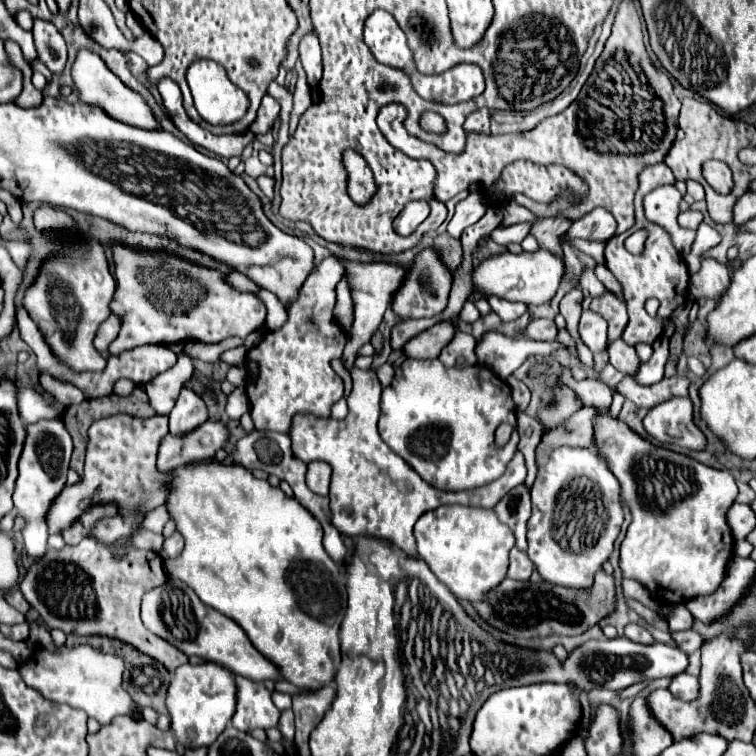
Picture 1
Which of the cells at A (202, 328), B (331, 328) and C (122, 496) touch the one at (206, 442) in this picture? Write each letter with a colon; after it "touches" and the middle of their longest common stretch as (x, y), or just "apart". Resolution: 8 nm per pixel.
A: apart
B: apart
C: touches (158, 451)

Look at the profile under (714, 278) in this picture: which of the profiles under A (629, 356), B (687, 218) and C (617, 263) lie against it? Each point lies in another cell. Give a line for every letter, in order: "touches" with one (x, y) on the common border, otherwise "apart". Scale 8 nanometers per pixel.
A: apart
B: apart
C: touches (688, 287)

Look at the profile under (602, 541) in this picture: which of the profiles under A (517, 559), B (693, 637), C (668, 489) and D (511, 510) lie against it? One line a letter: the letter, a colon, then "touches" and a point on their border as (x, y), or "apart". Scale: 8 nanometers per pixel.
A: touches (530, 559)
B: apart
C: touches (611, 473)
D: touches (528, 519)

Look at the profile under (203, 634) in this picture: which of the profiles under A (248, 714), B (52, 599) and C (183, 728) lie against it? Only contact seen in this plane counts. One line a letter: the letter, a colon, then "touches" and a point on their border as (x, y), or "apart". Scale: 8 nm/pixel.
A: touches (250, 678)
B: touches (154, 633)
C: touches (221, 665)

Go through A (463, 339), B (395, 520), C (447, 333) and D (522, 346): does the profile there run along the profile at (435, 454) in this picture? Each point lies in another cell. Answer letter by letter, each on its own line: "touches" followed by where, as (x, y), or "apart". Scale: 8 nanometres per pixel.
A: touches (455, 366)
B: touches (417, 472)
C: touches (423, 358)
D: touches (492, 372)

